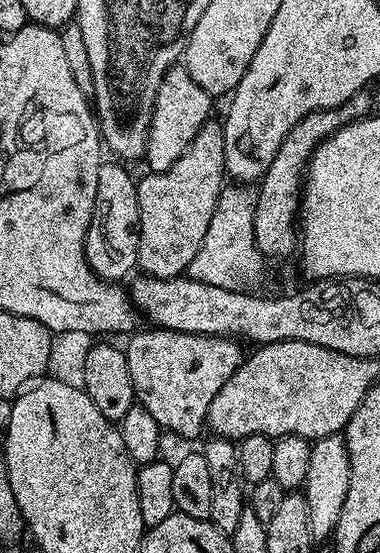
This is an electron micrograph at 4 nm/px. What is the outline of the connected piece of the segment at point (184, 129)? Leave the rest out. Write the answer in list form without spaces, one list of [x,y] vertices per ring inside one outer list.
[[[174,66],[167,70],[167,74],[163,74],[163,82],[159,82],[159,94],[155,94],[151,126],[145,143],[143,160],[144,163],[149,163],[147,166],[149,172],[162,172],[171,166],[175,166],[175,162],[179,162],[179,158],[185,153],[187,146],[191,146],[195,134],[199,134],[199,130],[211,118],[212,112],[209,111],[212,110],[213,104],[215,104],[214,97],[209,96],[207,90],[203,90],[191,79],[191,74],[187,74],[184,66]]]

